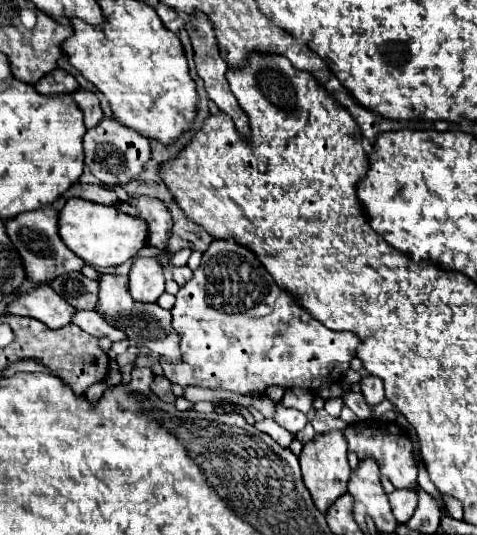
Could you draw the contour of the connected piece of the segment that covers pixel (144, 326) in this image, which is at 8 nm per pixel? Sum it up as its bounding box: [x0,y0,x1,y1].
[95,274,179,362]

